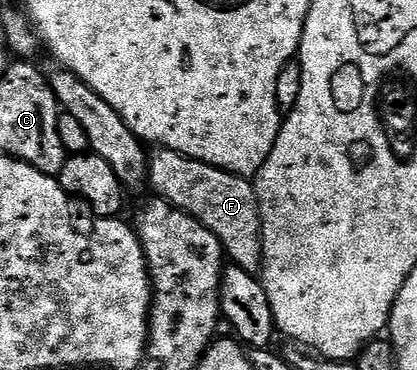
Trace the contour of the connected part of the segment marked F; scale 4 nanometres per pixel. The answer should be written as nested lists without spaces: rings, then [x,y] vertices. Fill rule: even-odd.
[[[157,148],[149,154],[149,181],[150,187],[154,186],[156,197],[165,199],[166,202],[186,210],[192,218],[199,220],[221,242],[226,259],[232,265],[250,272],[261,269],[261,208],[257,200],[254,183],[248,177],[239,174],[228,174],[226,170],[217,170],[213,166],[203,164],[194,158],[183,156],[174,150]]]

